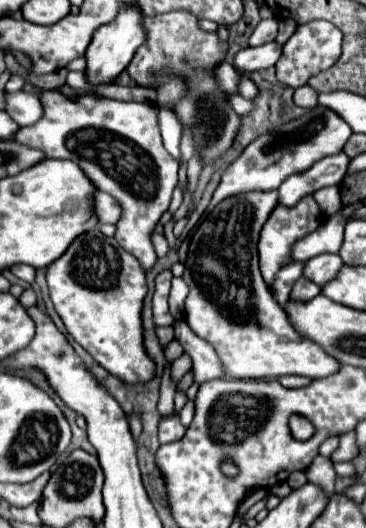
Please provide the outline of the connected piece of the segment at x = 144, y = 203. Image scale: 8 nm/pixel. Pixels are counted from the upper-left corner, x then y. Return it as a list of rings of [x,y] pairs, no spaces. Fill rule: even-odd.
[[[46,90],[40,94],[40,102],[44,106],[44,114],[40,122],[20,128],[16,132],[16,140],[42,148],[48,158],[64,158],[74,160],[86,176],[94,182],[98,190],[108,192],[110,196],[118,198],[122,206],[122,218],[116,224],[116,242],[130,252],[134,258],[138,258],[140,266],[148,272],[156,264],[156,252],[152,246],[152,234],[162,218],[162,214],[168,210],[172,192],[178,184],[178,162],[166,152],[162,146],[162,136],[158,128],[156,118],[156,106],[152,104],[138,104],[138,102],[120,102],[110,98],[94,98],[94,96],[82,96],[82,98],[66,98],[56,90]]]

